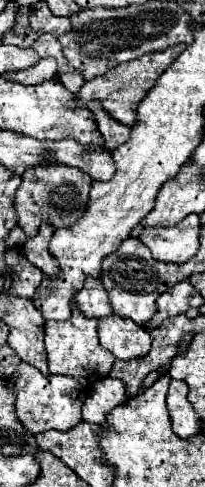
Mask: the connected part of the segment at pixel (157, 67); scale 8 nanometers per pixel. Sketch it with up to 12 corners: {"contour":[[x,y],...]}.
{"contour":[[185,45],[121,63],[87,81],[75,103],[99,101],[131,127],[137,105]]}

